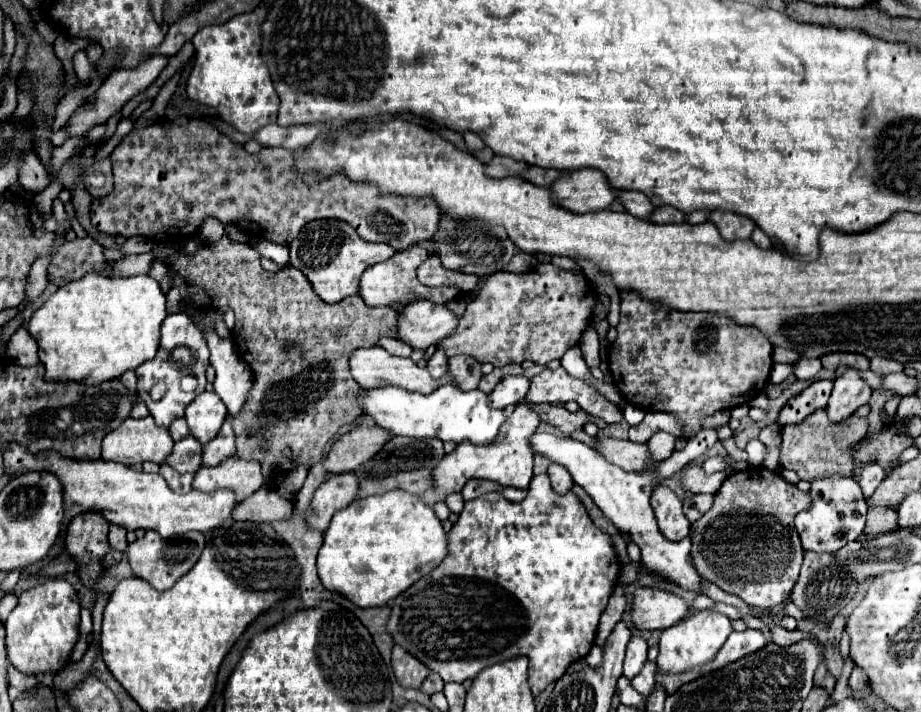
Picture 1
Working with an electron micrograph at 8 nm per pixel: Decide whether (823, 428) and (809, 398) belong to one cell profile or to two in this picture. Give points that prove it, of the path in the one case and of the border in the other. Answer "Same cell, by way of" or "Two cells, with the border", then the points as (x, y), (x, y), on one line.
Two cells, with the border (781, 428), (800, 424), (813, 412), (825, 409)

